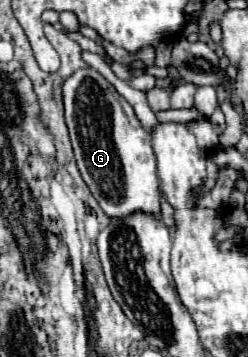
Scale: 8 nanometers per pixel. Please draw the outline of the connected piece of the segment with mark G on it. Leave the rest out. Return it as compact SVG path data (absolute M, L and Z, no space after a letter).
M79 69L75 71L63 85L63 103L65 103L65 119L75 151L77 167L83 175L83 181L87 183L89 191L101 205L107 217L111 219L123 219L127 215L133 215L135 211L143 211L147 215L161 217L161 189L159 189L159 177L157 177L157 163L155 153L151 149L151 137L141 127L139 119L133 113L133 107L115 91L115 87L105 81L101 73L95 69Z

